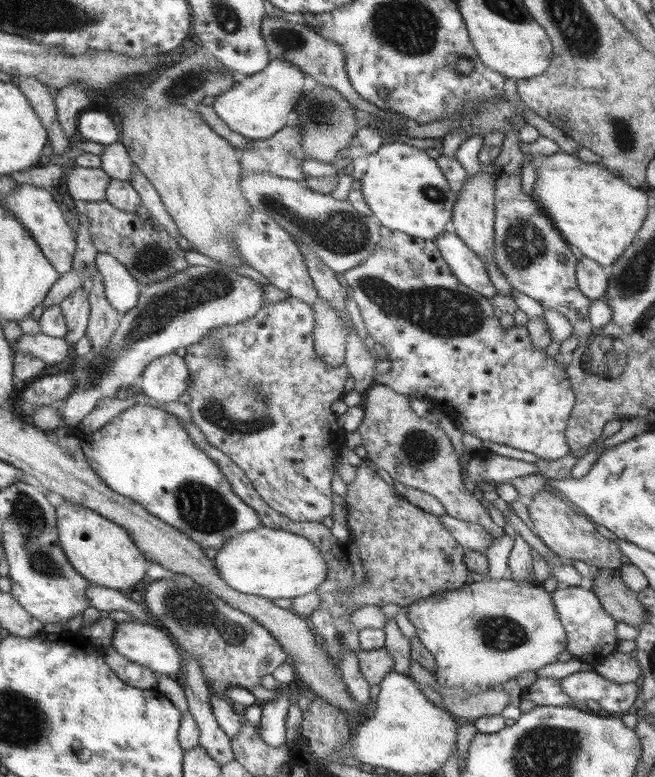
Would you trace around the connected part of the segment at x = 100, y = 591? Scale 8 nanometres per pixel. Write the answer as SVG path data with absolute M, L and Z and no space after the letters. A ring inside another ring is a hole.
M90 583L86 587L85 595L89 597L90 606L94 606L99 611L106 610L111 612L113 610L122 610L122 612L132 614L132 618L140 622L158 625L155 618L147 611L147 608L144 608L144 604L125 596L120 590Z

